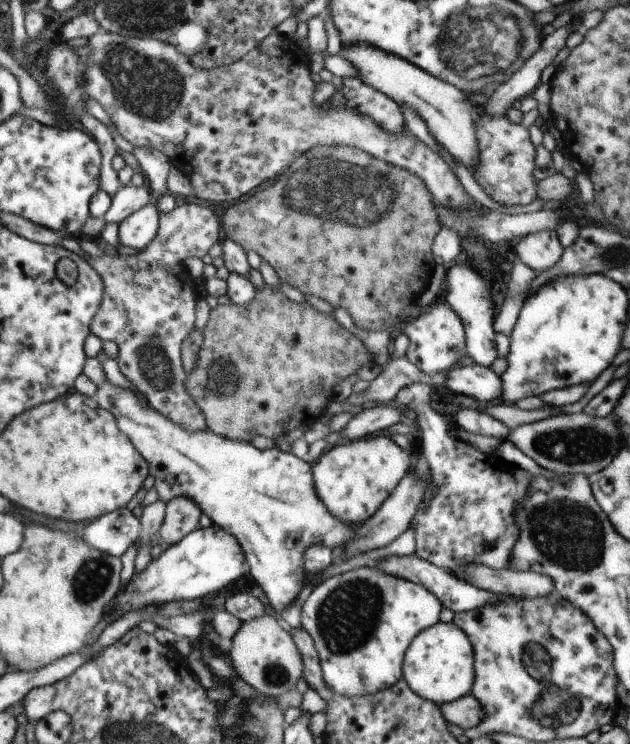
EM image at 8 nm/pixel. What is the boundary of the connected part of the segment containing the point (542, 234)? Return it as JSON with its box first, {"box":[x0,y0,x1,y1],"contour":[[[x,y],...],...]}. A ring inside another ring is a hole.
{"box":[515,231,563,272],"contour":[[[540,231],[521,238],[515,252],[524,266],[543,272],[560,260],[563,248],[555,231]]]}

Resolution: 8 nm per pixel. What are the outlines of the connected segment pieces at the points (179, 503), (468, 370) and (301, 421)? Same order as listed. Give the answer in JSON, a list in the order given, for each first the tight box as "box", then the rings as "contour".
[{"box":[159,497,203,546],"contour":[[[178,497],[168,503],[166,520],[159,533],[169,546],[180,544],[199,528],[203,510],[189,497]]]},{"box":[445,366,502,402],"contour":[[[453,366],[447,370],[445,388],[455,394],[470,397],[479,402],[499,402],[502,392],[501,380],[489,367]]]},{"box":[186,285,370,442],"contour":[[[265,285],[263,291],[258,292],[258,296],[251,302],[251,305],[238,306],[230,303],[228,306],[217,306],[210,312],[210,318],[204,332],[206,342],[201,350],[198,364],[188,376],[186,388],[195,400],[195,403],[206,414],[209,430],[225,439],[235,441],[250,442],[251,440],[259,439],[259,436],[264,436],[277,442],[279,436],[282,437],[289,434],[294,428],[299,428],[299,426],[311,427],[319,416],[327,413],[327,406],[331,401],[336,400],[334,392],[336,385],[341,383],[350,374],[355,373],[355,370],[363,362],[370,362],[370,357],[361,345],[361,342],[347,330],[343,329],[343,326],[333,316],[325,316],[325,314],[317,312],[313,306],[309,306],[306,302],[302,304],[291,302],[291,300],[287,300],[279,289],[270,288],[268,285]]]}]

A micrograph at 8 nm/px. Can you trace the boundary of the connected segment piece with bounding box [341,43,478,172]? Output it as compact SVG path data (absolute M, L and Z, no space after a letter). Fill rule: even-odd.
M358 44L343 47L342 58L347 60L358 73L358 79L378 92L385 93L399 105L409 106L424 120L432 138L447 150L452 158L462 162L472 172L478 155L477 140L474 134L476 110L467 98L454 85L430 76L409 62L392 56L368 45Z

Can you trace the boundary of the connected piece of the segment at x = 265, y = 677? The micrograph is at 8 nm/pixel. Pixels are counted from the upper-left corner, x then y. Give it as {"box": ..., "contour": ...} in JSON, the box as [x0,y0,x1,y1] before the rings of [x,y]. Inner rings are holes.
{"box":[229,615,305,698],"contour":[[[264,615],[258,620],[245,622],[235,636],[229,652],[230,660],[239,676],[260,694],[279,698],[293,691],[299,678],[304,677],[305,664],[292,634],[285,632],[277,616]]]}

